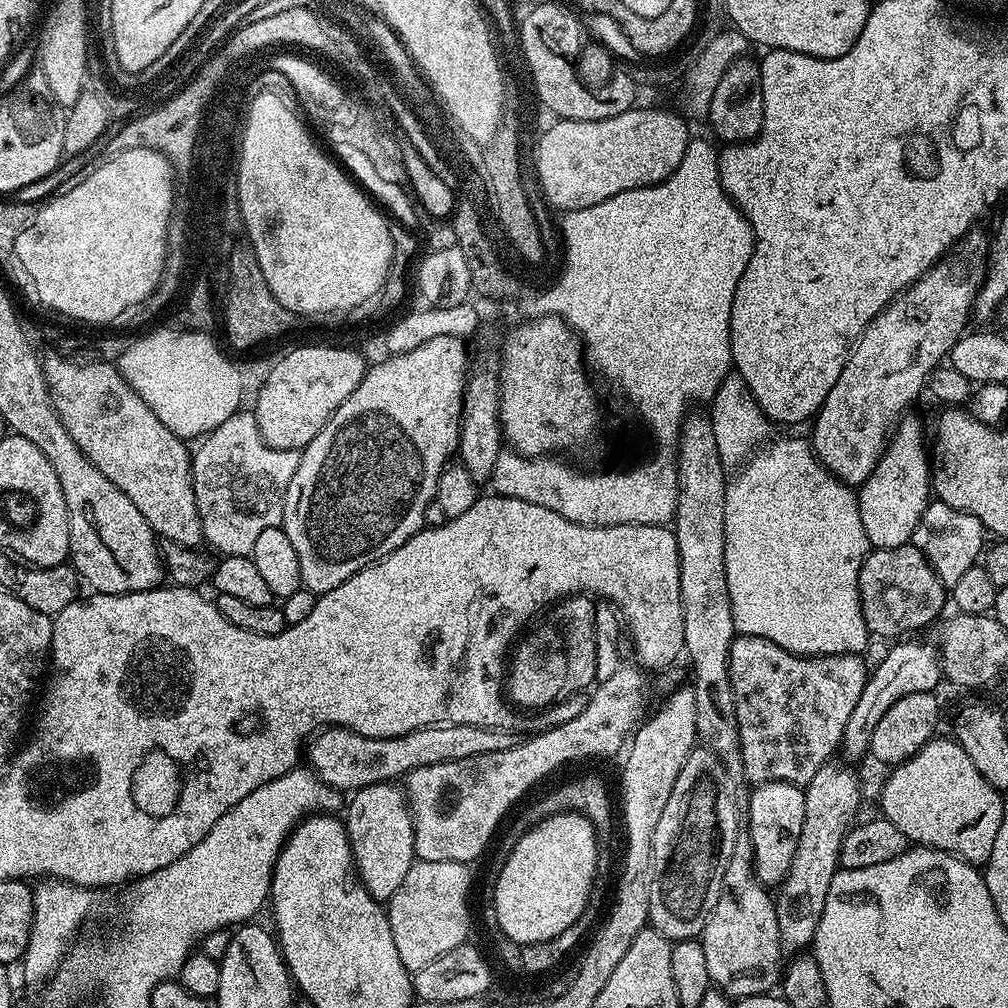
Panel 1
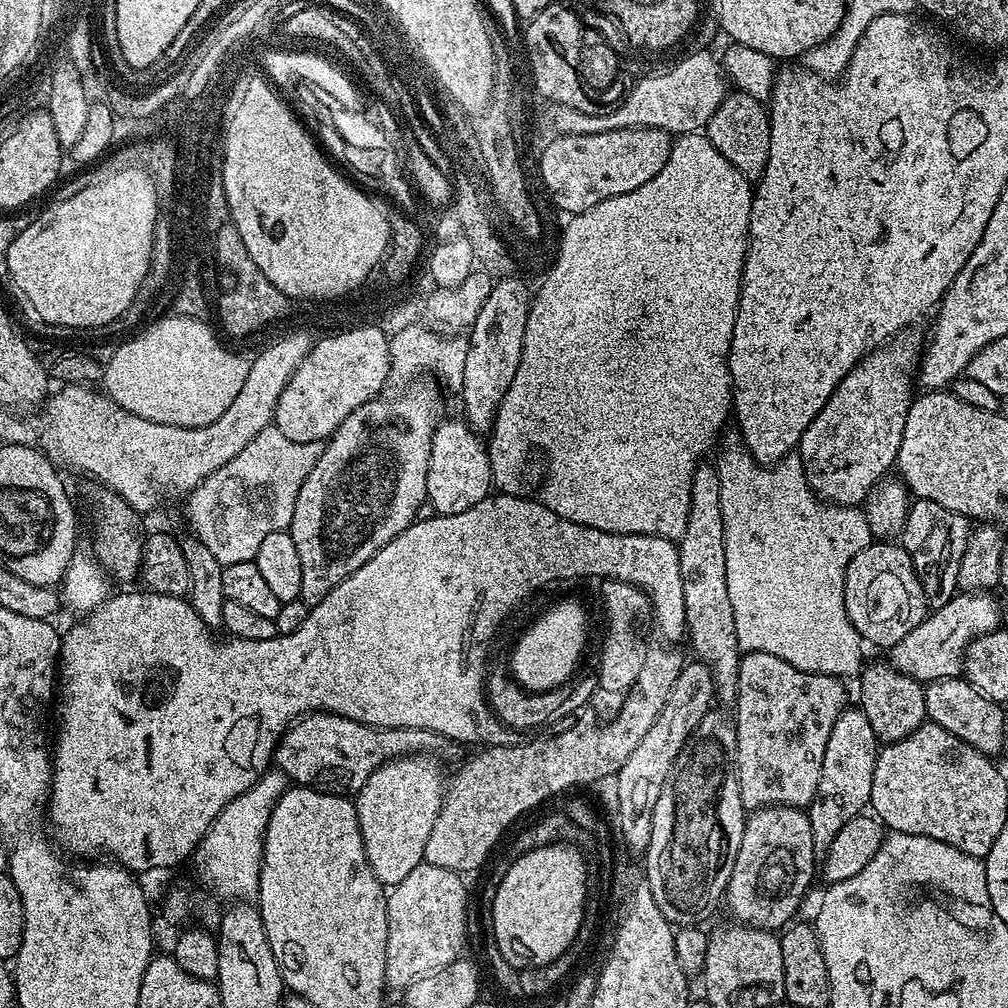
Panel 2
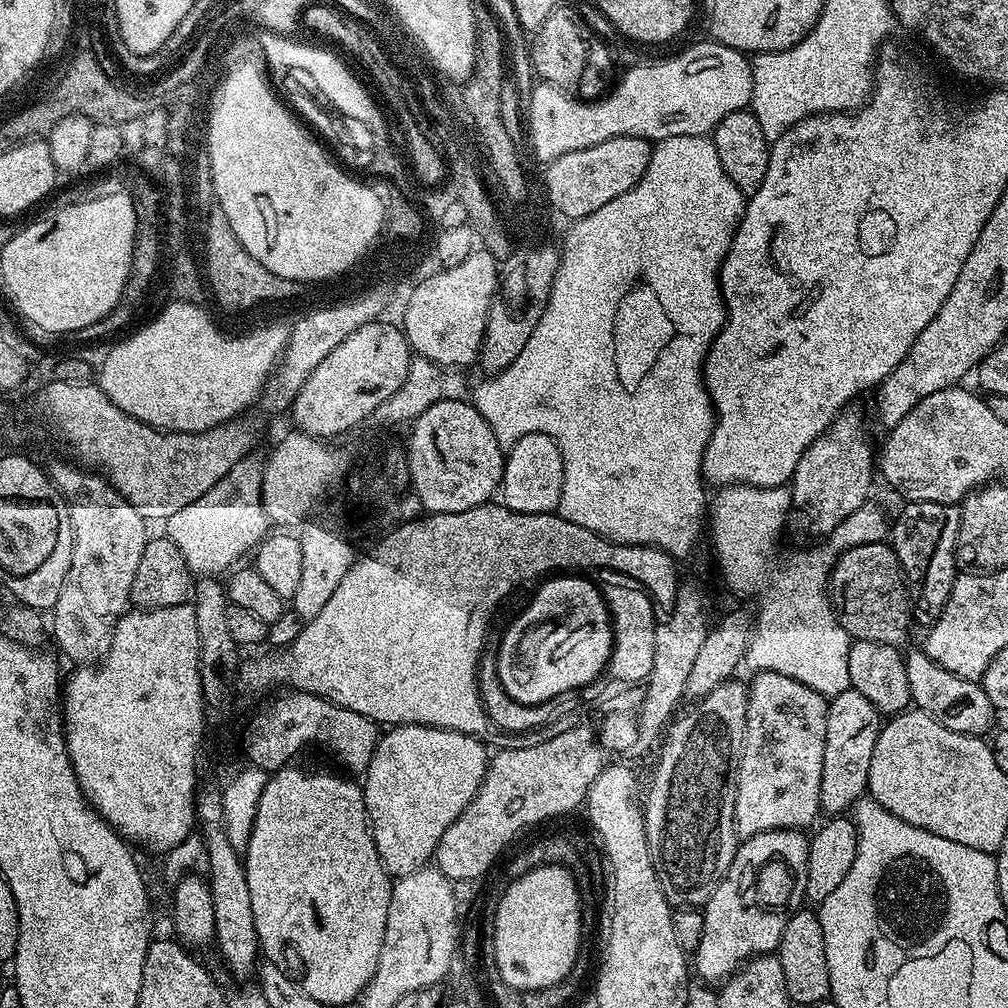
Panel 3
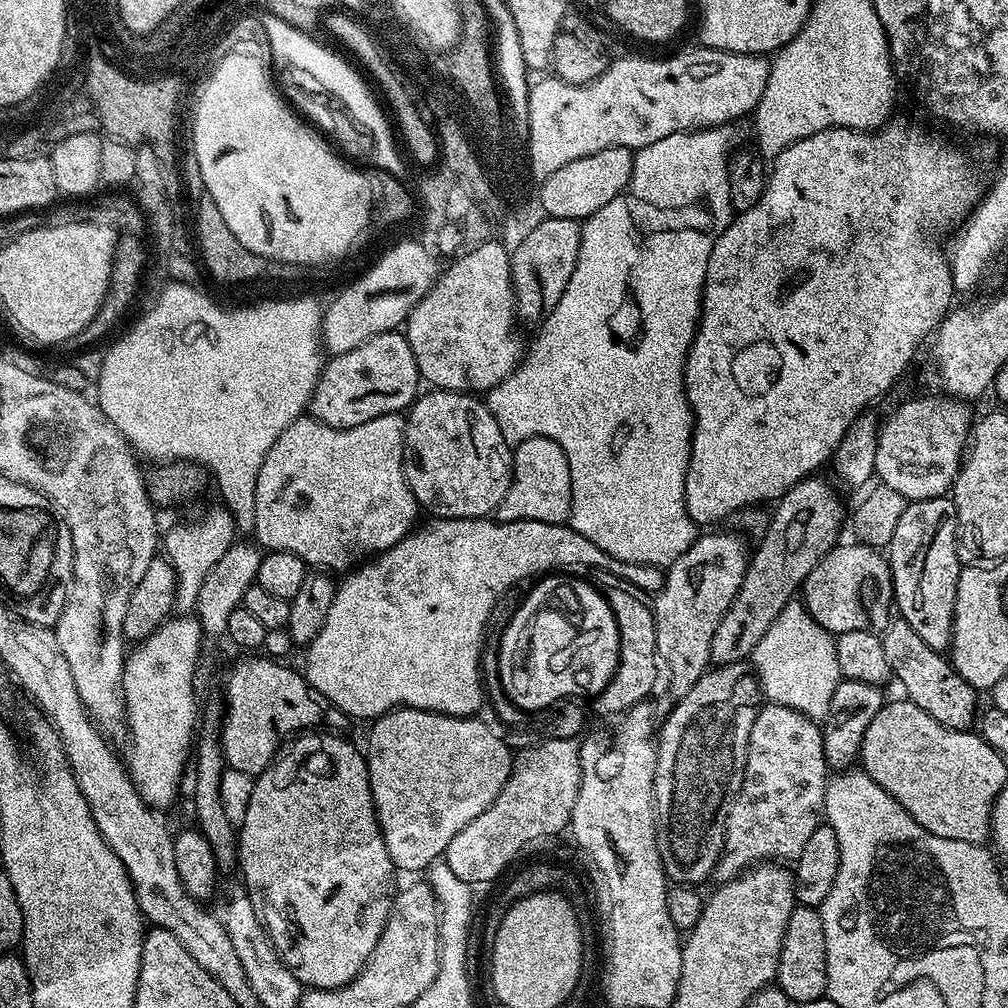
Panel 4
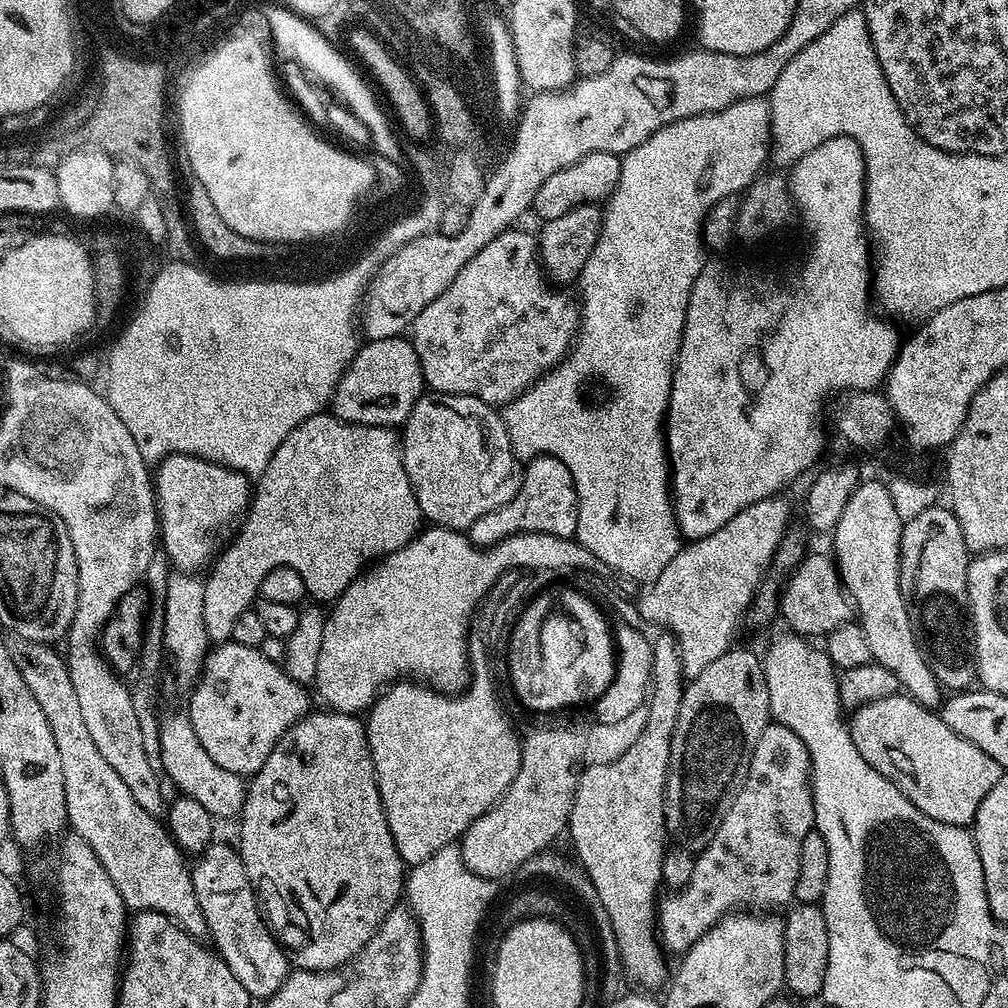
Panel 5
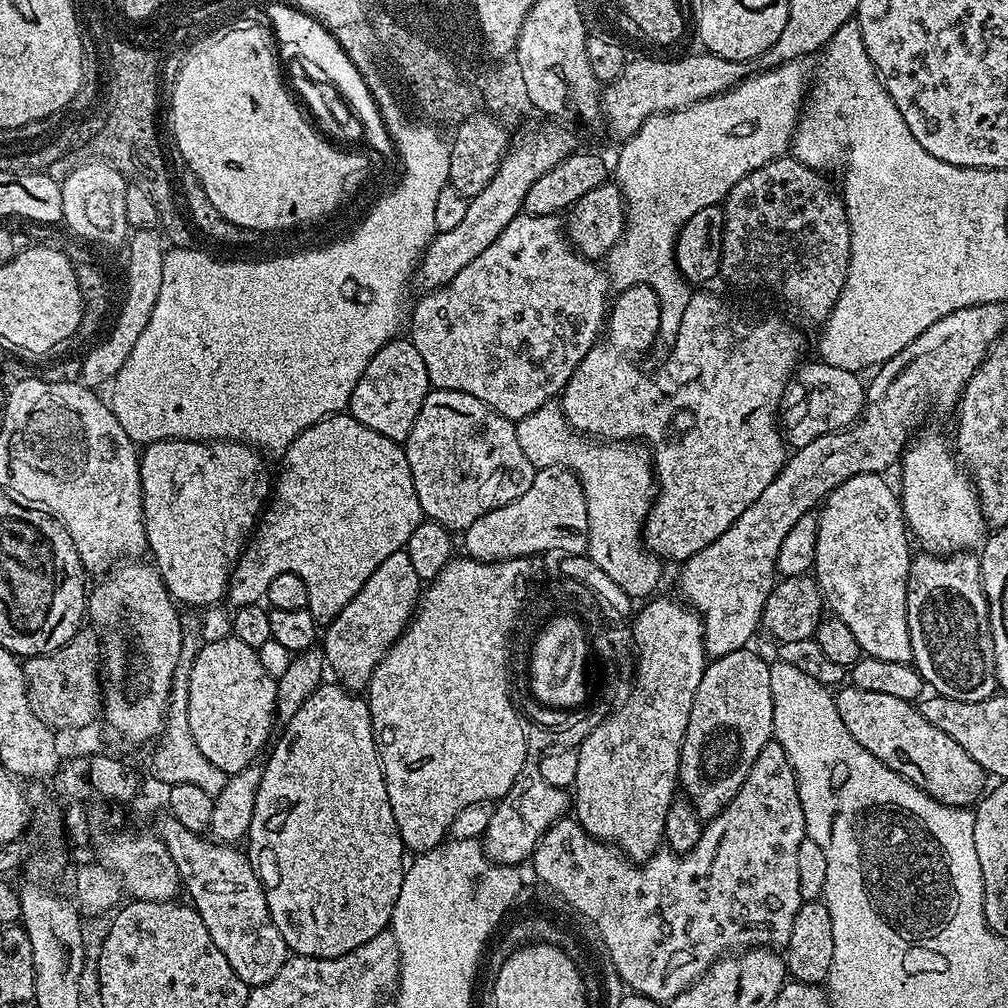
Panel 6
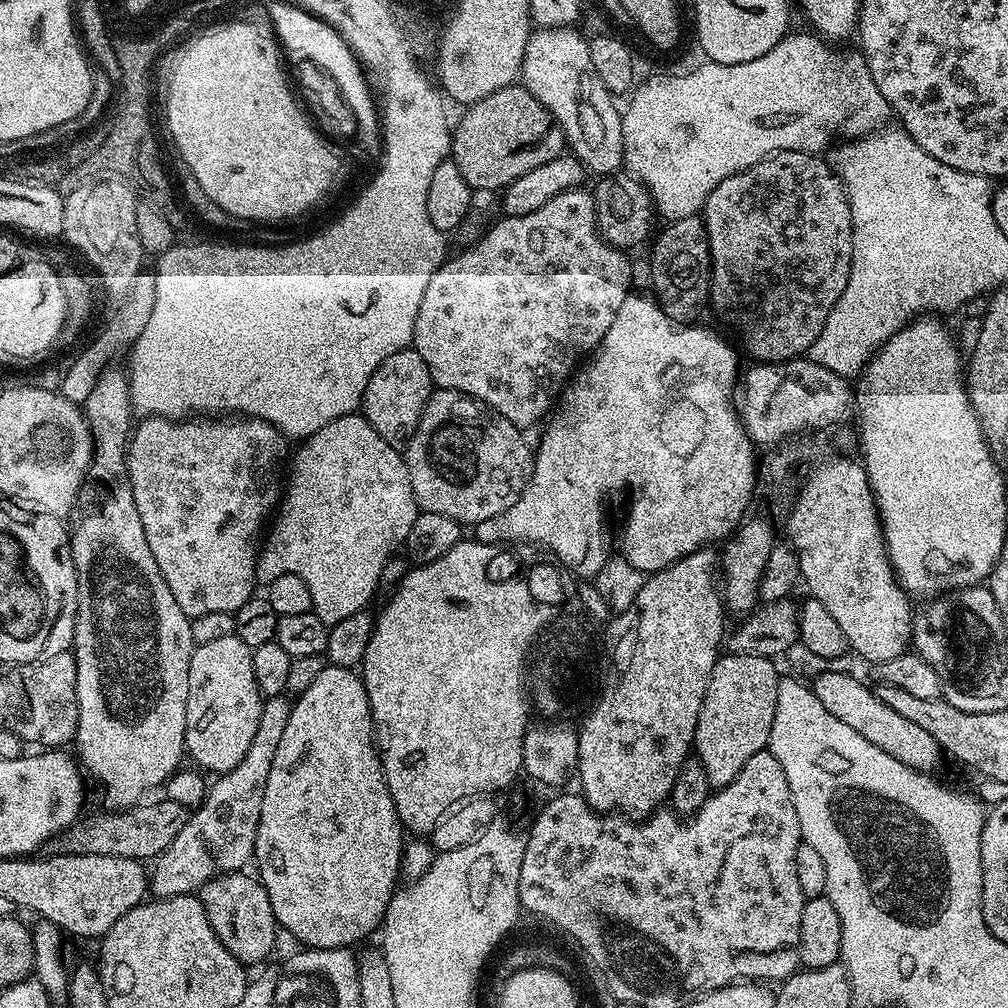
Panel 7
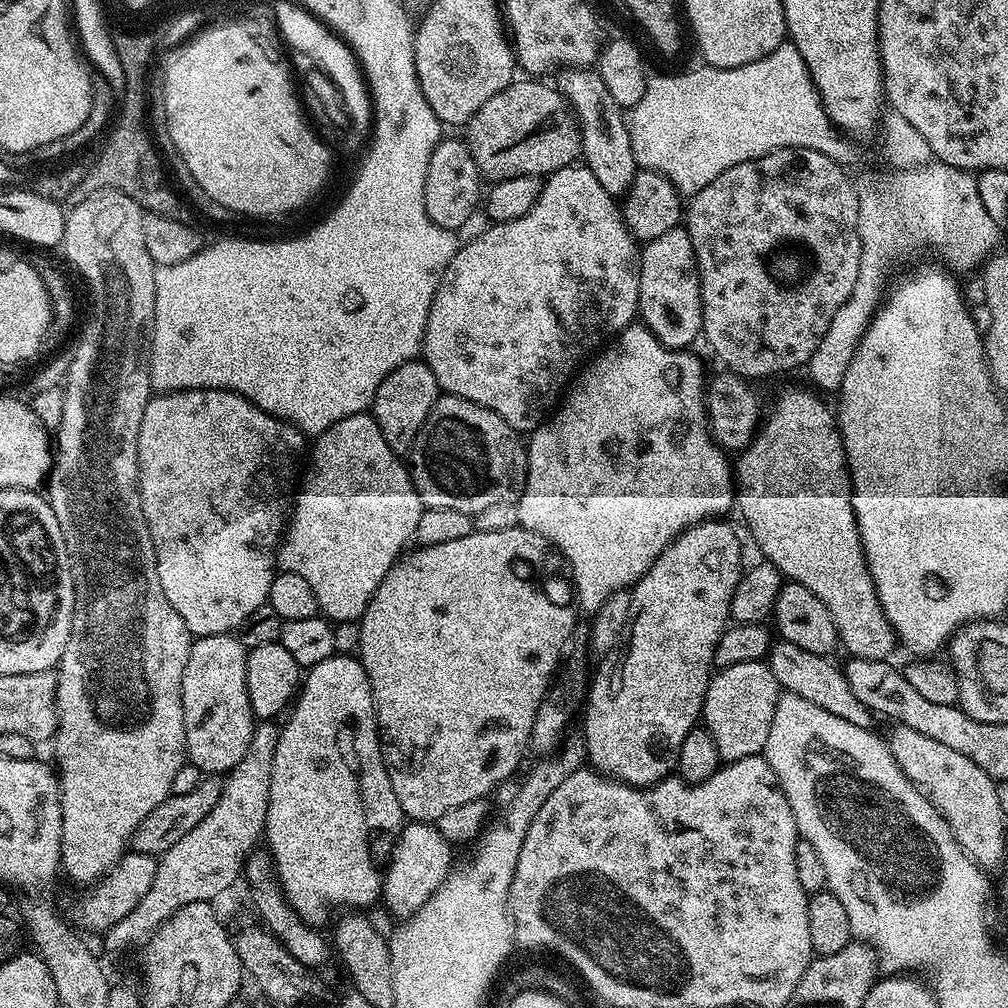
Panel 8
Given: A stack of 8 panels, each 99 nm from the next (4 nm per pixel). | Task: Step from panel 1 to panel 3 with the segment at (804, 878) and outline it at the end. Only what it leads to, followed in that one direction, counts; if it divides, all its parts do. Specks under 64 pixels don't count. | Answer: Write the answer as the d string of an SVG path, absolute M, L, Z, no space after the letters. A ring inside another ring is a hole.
M851 688L831 697L827 710L820 791L820 806L825 813L847 813L867 793L871 755L881 727L881 713L860 691Z

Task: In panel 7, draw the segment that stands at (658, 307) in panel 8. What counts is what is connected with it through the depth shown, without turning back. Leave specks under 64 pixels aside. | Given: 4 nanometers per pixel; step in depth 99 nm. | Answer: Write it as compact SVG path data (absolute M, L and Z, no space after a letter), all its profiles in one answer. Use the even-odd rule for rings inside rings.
M699 215L687 216L681 220L673 220L663 225L660 237L658 235L651 241L652 244L652 288L656 291L656 300L660 308L673 321L676 326L688 326L700 316L700 311L706 308L712 291L712 259L710 246L703 219Z

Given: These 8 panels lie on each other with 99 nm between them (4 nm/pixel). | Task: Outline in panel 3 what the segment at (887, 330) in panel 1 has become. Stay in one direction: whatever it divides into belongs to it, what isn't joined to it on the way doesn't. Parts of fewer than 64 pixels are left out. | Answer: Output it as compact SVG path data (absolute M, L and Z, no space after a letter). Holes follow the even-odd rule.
M849 406L834 418L834 422L809 446L798 458L798 466L790 481L793 505L800 508L800 524L812 538L827 538L843 520L850 518L854 510L858 510L869 499L868 491L872 488L872 472L874 476L874 448L868 437L868 428L864 425L864 416Z

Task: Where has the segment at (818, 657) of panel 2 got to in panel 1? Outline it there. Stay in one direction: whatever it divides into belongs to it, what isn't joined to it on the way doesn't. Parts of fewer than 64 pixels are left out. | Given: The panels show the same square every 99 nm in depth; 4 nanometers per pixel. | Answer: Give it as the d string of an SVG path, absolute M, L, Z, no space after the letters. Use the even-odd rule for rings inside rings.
M729 371L712 397L710 407L714 442L718 442L718 454L725 469L732 470L735 464L749 459L741 466L740 473L727 481L724 499L726 586L737 633L769 640L795 656L867 653L870 633L862 618L858 574L870 545L866 526L862 526L857 493L822 467L807 439L792 436L789 440L776 440L752 456L766 420L739 372Z

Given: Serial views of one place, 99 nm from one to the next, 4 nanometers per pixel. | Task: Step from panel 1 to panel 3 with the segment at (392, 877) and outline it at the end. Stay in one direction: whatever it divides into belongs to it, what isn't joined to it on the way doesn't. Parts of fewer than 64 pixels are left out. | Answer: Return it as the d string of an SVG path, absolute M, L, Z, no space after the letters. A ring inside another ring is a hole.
M398 724L389 727L387 731L381 735L379 742L376 744L374 754L370 758L370 766L362 773L362 787L364 789L364 801L366 802L366 814L368 815L368 823L372 826L372 837L374 838L374 846L378 846L378 854L384 863L384 869L388 871L388 875L393 878L399 878L418 871L419 868L425 867L435 857L438 842L442 842L442 834L446 834L446 830L450 830L450 826L462 814L462 810L466 806L470 806L470 802L475 798L480 783L484 781L484 775L488 769L490 752L484 749L485 741L475 736L467 736L461 732L454 730L442 730L441 728L431 728L430 726L422 726L421 724Z

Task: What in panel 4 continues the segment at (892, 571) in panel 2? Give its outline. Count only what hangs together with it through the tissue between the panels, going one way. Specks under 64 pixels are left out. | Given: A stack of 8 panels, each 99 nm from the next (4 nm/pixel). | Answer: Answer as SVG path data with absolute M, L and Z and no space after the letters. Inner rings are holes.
M851 542L852 544L837 543L835 548L831 548L810 570L810 574L804 579L802 585L802 603L805 612L809 612L827 632L839 634L850 630L883 630L890 623L890 615L894 608L892 599L892 571L888 565L885 553L877 550L873 545L863 542Z

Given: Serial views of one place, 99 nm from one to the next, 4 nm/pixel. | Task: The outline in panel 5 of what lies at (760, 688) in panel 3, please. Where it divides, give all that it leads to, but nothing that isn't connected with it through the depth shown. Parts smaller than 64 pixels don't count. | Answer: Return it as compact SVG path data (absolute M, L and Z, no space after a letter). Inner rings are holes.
M770 722L758 737L758 746L750 758L750 770L730 806L722 826L714 838L696 856L694 874L684 888L669 891L668 897L658 904L658 936L669 953L683 954L706 934L722 917L737 910L781 910L793 903L798 882L798 854L802 854L802 841L814 831L814 798L812 797L812 763L810 754L786 726Z

